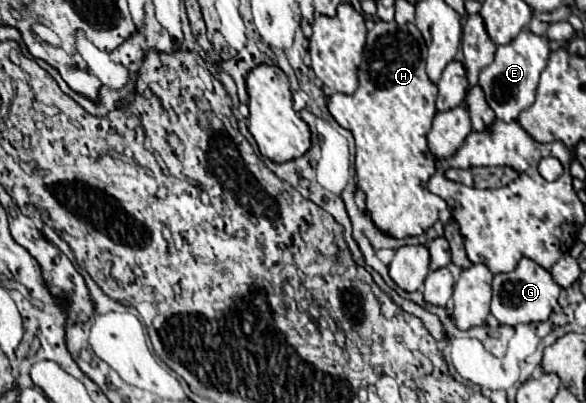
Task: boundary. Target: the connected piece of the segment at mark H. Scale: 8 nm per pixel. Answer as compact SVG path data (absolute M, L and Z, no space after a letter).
M378 21L370 31L364 47L364 59L360 63L358 79L360 85L352 95L334 93L328 99L328 109L336 123L348 129L356 141L356 177L358 187L366 193L366 209L378 229L404 239L410 235L420 235L432 227L440 217L440 209L446 203L428 191L426 183L436 171L436 159L428 149L426 133L430 131L432 119L436 115L436 83L432 83L424 71L426 63L426 43L414 23L398 25L396 21Z

